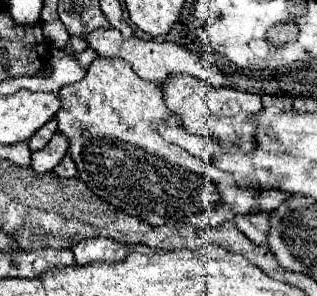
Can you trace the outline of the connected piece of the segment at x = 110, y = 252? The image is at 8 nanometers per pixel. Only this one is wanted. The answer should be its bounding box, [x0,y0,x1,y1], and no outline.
[71,238,127,266]

